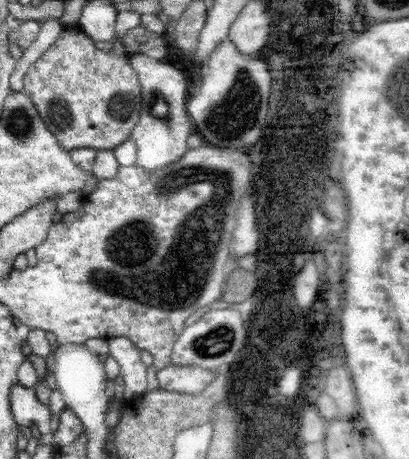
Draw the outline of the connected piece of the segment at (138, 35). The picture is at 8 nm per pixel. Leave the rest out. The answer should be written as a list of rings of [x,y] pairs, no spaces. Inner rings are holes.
[[[137,26],[127,31],[121,43],[128,55],[139,53],[160,60],[167,55],[167,47],[163,35],[157,35],[143,26]]]

